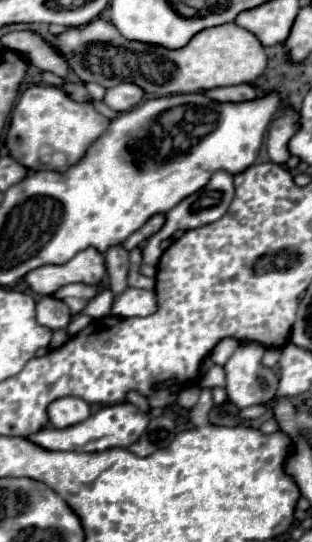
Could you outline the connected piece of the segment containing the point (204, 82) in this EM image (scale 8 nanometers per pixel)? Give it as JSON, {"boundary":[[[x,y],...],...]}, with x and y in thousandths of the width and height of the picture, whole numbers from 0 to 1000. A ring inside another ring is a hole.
{"boundary":[[[308,33],[269,52],[205,55],[173,70],[167,85],[212,107],[224,129],[269,155],[308,151],[333,162],[359,162],[391,151],[423,151],[494,177],[654,170],[673,162],[782,155],[821,148],[853,125],[853,100],[833,74],[750,41],[660,52],[590,89],[538,92],[526,85],[404,74],[378,63],[365,44]]]}

